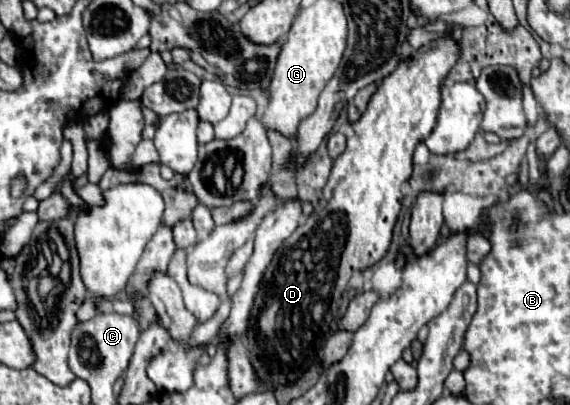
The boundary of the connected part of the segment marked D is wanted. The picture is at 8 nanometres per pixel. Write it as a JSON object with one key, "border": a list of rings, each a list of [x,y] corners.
{"border":[[[452,35],[422,45],[404,57],[396,71],[378,85],[362,117],[352,123],[354,135],[348,137],[346,151],[334,161],[318,209],[306,225],[300,225],[284,241],[272,259],[268,273],[264,273],[264,281],[260,283],[260,293],[256,295],[256,305],[252,309],[252,329],[248,329],[246,335],[246,349],[262,383],[292,383],[316,363],[322,345],[330,337],[342,293],[346,291],[352,273],[364,271],[386,255],[394,223],[402,209],[400,185],[412,175],[412,155],[416,145],[424,141],[436,127],[442,103],[440,89],[460,55],[460,43]]]}

